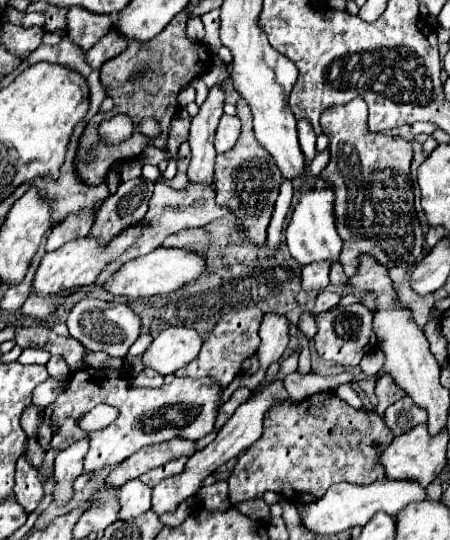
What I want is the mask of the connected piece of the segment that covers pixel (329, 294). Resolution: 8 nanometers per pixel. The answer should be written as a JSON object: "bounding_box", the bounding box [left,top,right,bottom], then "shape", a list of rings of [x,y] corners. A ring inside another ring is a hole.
{"bounding_box":[313,290,341,316],"shape":[[[323,290],[323,292],[319,292],[317,302],[315,302],[315,306],[313,306],[313,316],[317,316],[317,314],[323,312],[323,310],[329,310],[329,308],[337,306],[339,298],[341,298],[341,294],[337,294],[337,292],[333,292],[333,290]]]}

